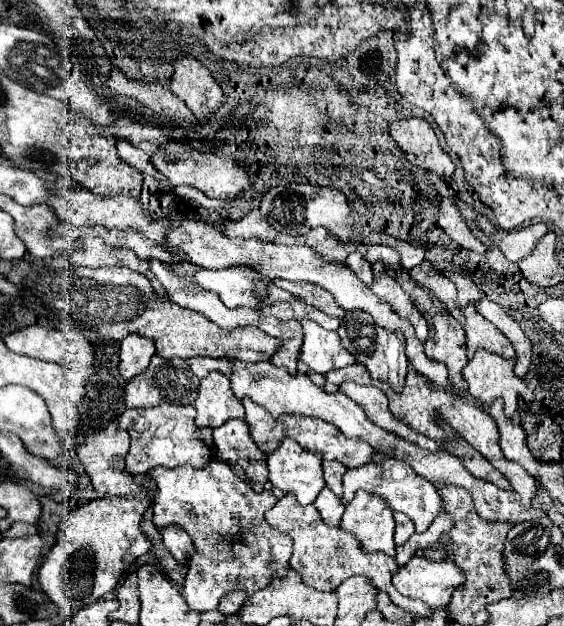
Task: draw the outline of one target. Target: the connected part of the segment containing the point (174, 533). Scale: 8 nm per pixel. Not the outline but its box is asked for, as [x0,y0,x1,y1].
[160,525,194,565]

